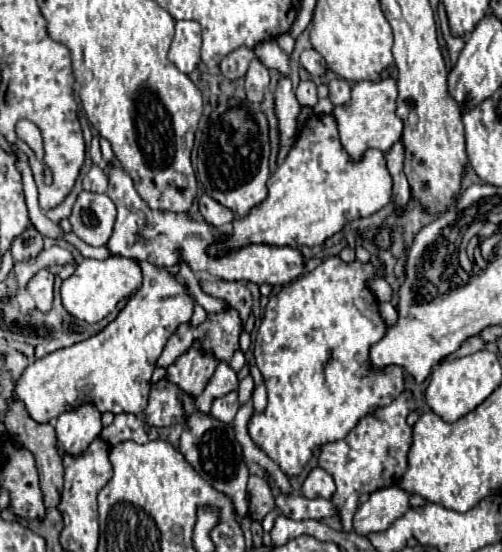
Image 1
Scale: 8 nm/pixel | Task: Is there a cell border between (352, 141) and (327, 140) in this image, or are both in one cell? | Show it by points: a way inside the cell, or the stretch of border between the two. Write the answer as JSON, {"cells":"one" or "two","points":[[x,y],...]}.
{"cells":"two","points":[[332,114],[337,121],[338,137],[351,162],[360,162],[364,158],[365,152],[370,149],[380,150],[386,155]]}

